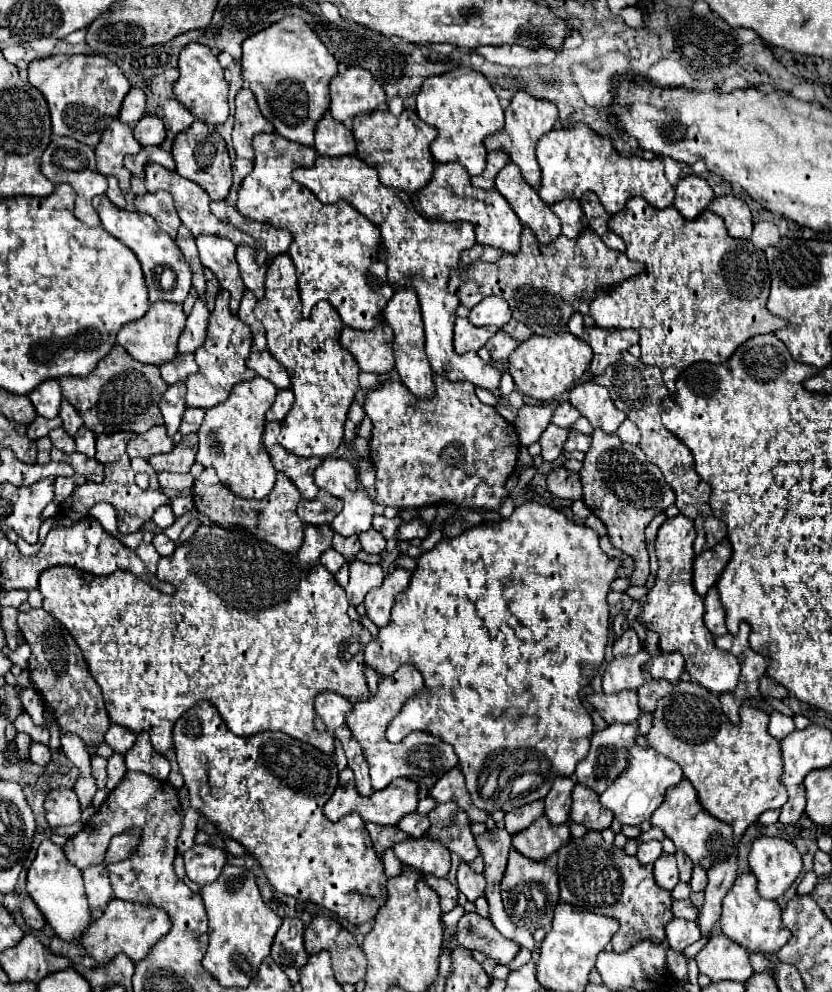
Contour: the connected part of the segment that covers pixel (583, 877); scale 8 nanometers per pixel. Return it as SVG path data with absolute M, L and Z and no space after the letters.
M588 831L582 839L572 839L558 853L560 899L586 911L608 915L620 921L618 933L612 937L614 951L626 951L638 941L650 939L664 943L664 925L672 921L672 895L660 889L652 875L652 865L640 865L636 857L626 855L614 845L604 843L598 831Z

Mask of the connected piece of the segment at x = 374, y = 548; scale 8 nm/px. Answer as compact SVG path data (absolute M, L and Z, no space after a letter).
M374 529L362 533L360 535L360 543L362 543L362 549L368 555L378 555L378 553L382 553L386 549L386 539L378 531L374 531Z

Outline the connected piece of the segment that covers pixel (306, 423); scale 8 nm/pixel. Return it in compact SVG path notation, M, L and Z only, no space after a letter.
M282 253L278 255L266 273L266 295L256 303L254 315L266 327L268 351L278 359L290 379L296 401L282 421L278 443L298 457L328 457L344 441L346 413L356 397L360 367L356 359L340 345L342 321L328 301L320 301L312 309L312 315L304 319L292 259Z

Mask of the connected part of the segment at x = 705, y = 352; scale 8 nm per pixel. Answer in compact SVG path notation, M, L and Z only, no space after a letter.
M632 197L620 213L610 217L610 229L624 239L628 259L644 263L646 269L608 293L602 291L590 305L590 317L602 329L614 327L638 331L642 347L640 361L644 365L660 367L664 385L670 393L676 393L676 377L692 363L724 363L746 339L760 333L776 333L786 327L786 321L774 317L766 309L770 273L764 251L754 247L750 241L732 239L726 233L722 217L704 211L698 219L684 221L674 207L656 209L642 197Z

